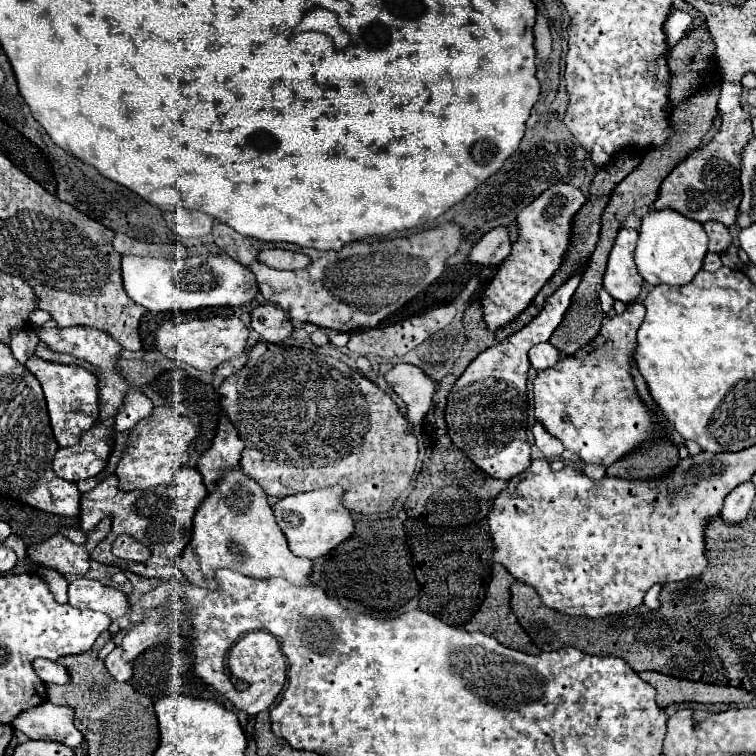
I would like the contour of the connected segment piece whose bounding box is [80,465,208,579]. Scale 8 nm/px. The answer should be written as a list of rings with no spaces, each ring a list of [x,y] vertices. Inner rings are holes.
[[[184,465],[170,485],[150,487],[144,491],[128,491],[128,493],[118,489],[118,477],[116,475],[108,475],[96,489],[82,495],[80,529],[90,533],[92,529],[96,529],[96,525],[104,517],[108,517],[108,515],[112,517],[112,529],[110,529],[108,537],[100,545],[94,547],[90,557],[94,561],[104,563],[104,565],[116,565],[122,571],[132,571],[132,573],[142,575],[142,577],[170,579],[176,573],[176,563],[178,563],[180,551],[188,545],[188,541],[192,537],[192,519],[194,519],[196,509],[204,501],[204,495],[208,495],[208,489],[204,487],[204,481],[202,481],[200,473],[196,471],[196,467],[190,467],[190,465]],[[120,533],[128,533],[136,541],[150,547],[152,557],[144,563],[116,559],[110,551],[110,545]]]

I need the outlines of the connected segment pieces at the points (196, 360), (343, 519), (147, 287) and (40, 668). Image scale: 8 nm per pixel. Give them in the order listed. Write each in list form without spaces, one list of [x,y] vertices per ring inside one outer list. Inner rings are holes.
[[[215,315],[200,321],[198,319],[186,322],[169,320],[162,323],[160,329],[156,331],[156,347],[162,355],[180,361],[182,367],[190,365],[200,371],[214,371],[218,365],[238,357],[246,349],[246,339],[248,339],[248,329],[235,315],[230,317]]]
[[[336,485],[336,487],[324,487],[324,489],[300,493],[300,495],[290,495],[276,501],[272,509],[294,555],[318,559],[354,533],[356,529],[354,515],[350,509],[344,507],[342,497],[344,497],[344,489]]]
[[[226,253],[194,255],[180,261],[124,255],[122,279],[128,297],[152,313],[192,311],[202,307],[240,307],[254,301],[258,295],[254,273]]]
[[[36,659],[34,661],[34,671],[44,683],[66,685],[70,681],[68,671],[62,665],[58,665],[56,661],[50,661],[50,659]]]

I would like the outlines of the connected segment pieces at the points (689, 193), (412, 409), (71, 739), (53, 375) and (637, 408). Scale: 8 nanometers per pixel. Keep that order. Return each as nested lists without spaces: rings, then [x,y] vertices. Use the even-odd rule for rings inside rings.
[[[724,81],[722,95],[718,99],[718,109],[722,113],[722,127],[716,137],[702,149],[686,157],[672,173],[662,181],[658,199],[652,203],[652,209],[672,209],[688,219],[698,223],[720,221],[730,227],[736,221],[738,205],[742,199],[740,189],[740,153],[752,135],[750,113],[740,103],[742,85]]]
[[[398,363],[386,375],[386,383],[406,403],[406,407],[408,407],[408,415],[406,415],[408,433],[414,433],[416,427],[422,427],[424,417],[432,409],[432,397],[436,393],[438,383],[430,381],[430,377],[420,367],[408,365],[408,363]]]
[[[50,701],[24,711],[12,721],[12,727],[26,733],[30,739],[62,741],[76,749],[82,743],[82,733],[74,727],[74,711]]]
[[[32,355],[30,361],[26,363],[28,369],[36,375],[36,379],[40,381],[44,395],[46,395],[46,403],[48,403],[48,413],[50,413],[50,423],[54,429],[54,437],[58,441],[60,447],[68,447],[68,445],[76,445],[82,431],[92,427],[98,419],[98,391],[96,391],[96,377],[80,367],[80,365],[64,365],[64,363],[52,363],[52,361],[44,361],[38,355]]]
[[[630,303],[622,315],[606,315],[594,341],[556,363],[556,367],[538,371],[534,379],[536,419],[540,419],[546,431],[560,439],[568,451],[578,453],[586,463],[610,467],[656,437],[670,437],[676,447],[684,445],[684,437],[668,427],[662,411],[652,411],[640,401],[632,379],[630,363],[636,351],[636,331],[644,321],[644,313],[642,303]]]

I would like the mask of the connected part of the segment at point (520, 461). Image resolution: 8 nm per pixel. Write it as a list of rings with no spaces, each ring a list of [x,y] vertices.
[[[584,267],[574,271],[574,275],[544,301],[542,311],[526,327],[522,327],[518,333],[510,335],[496,347],[488,347],[486,351],[482,351],[460,375],[448,395],[446,423],[450,439],[490,477],[508,481],[526,471],[532,463],[530,443],[526,435],[526,379],[530,371],[528,351],[532,345],[548,341],[554,329],[560,325],[582,273]]]

